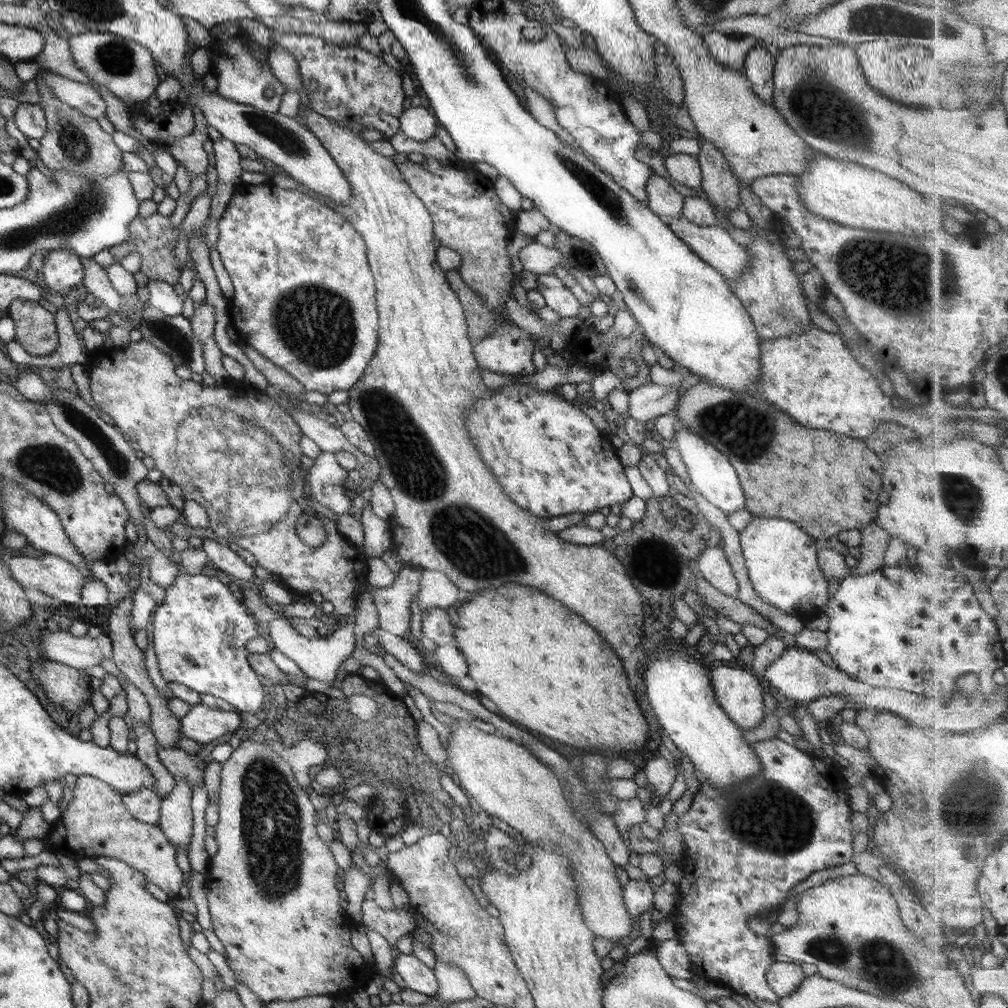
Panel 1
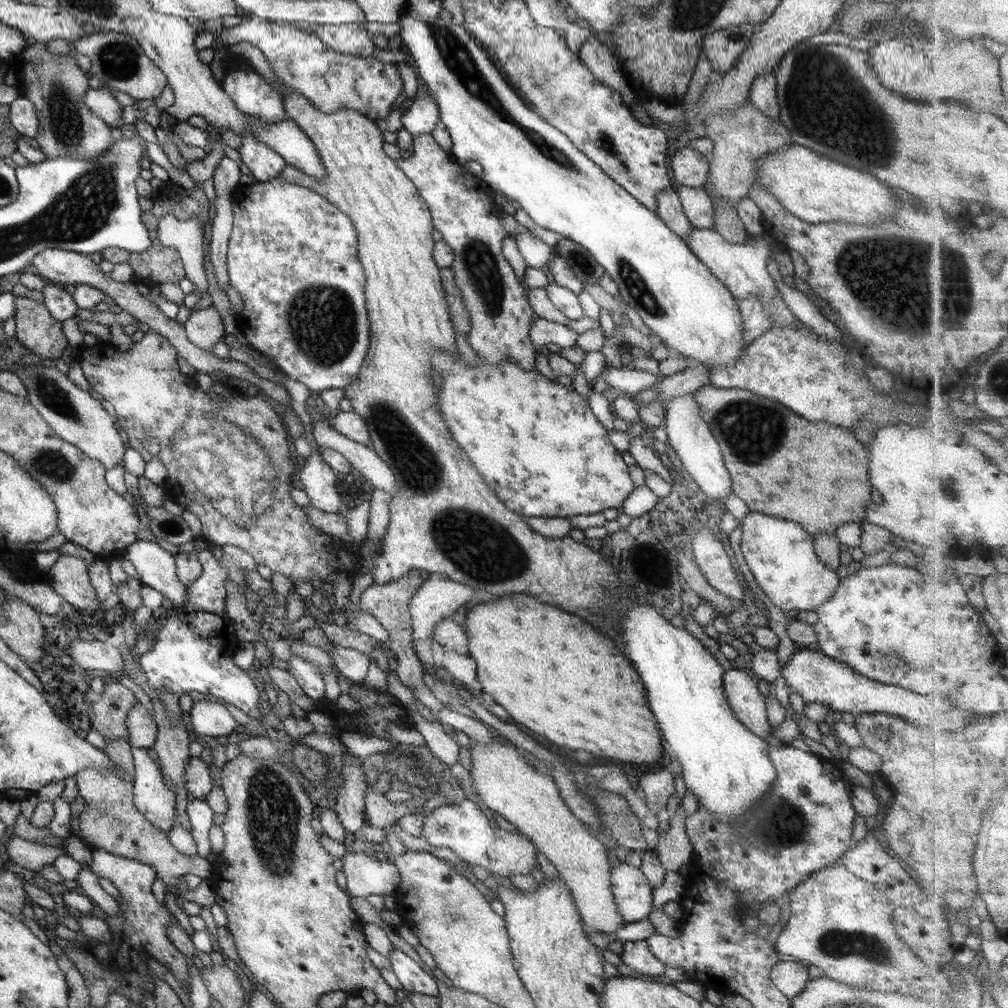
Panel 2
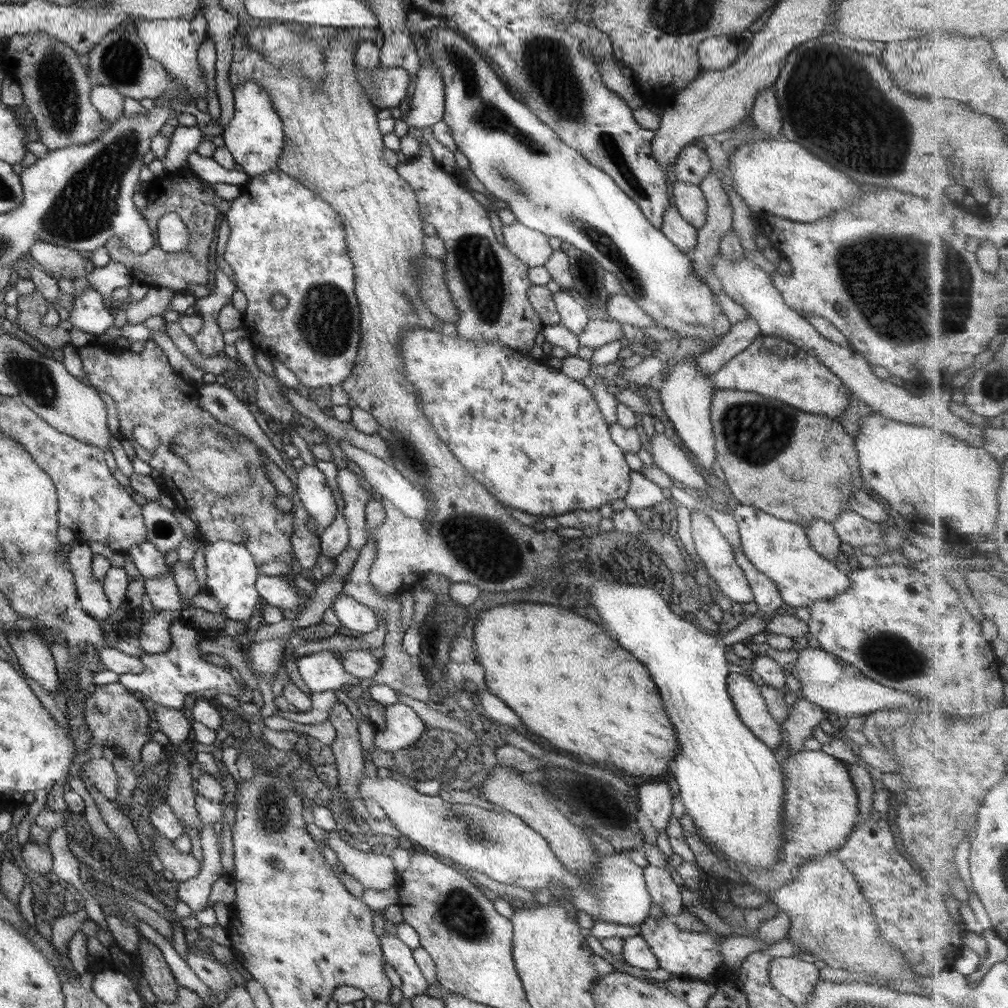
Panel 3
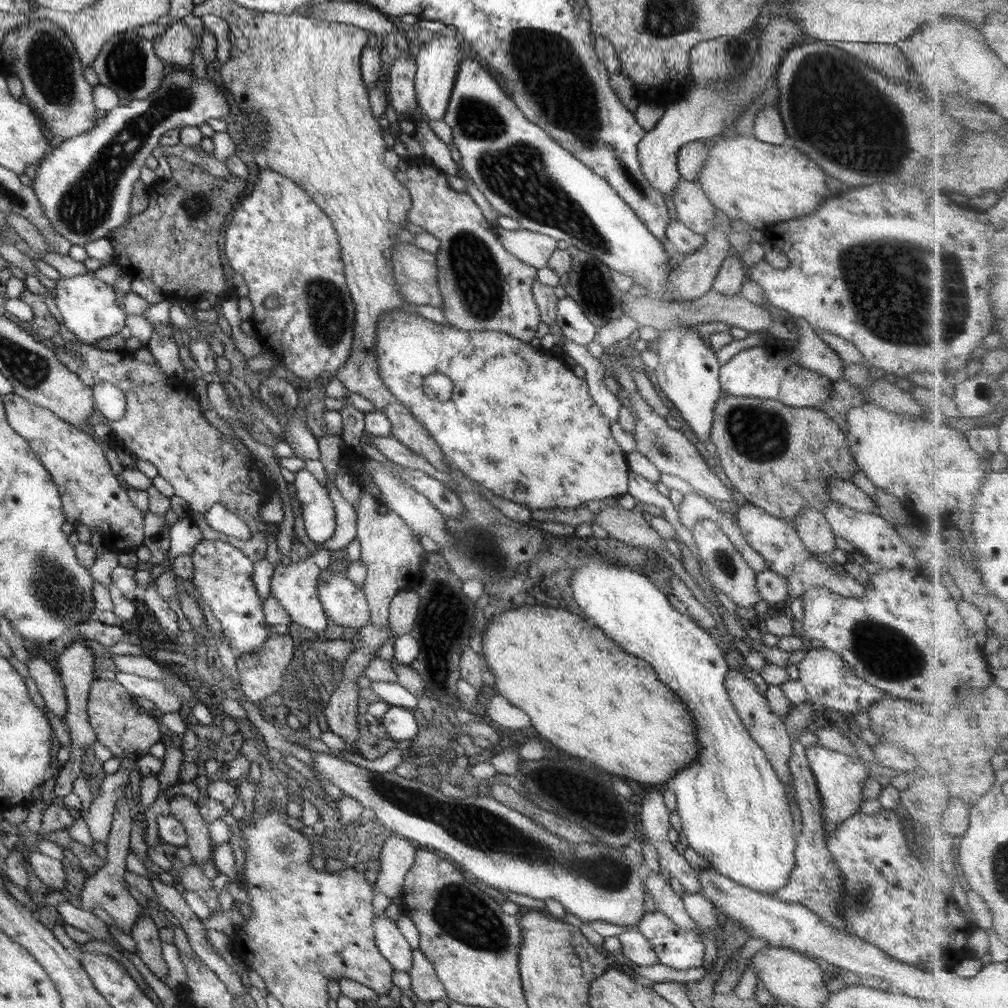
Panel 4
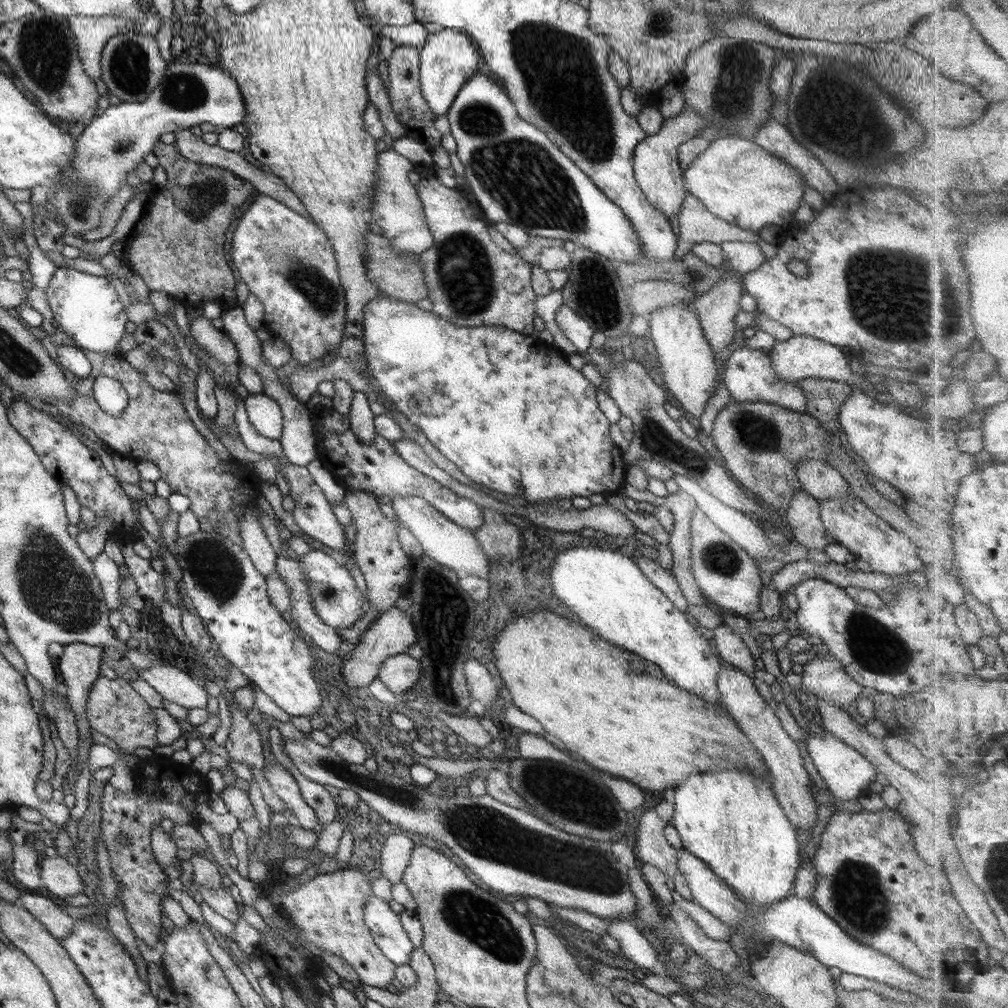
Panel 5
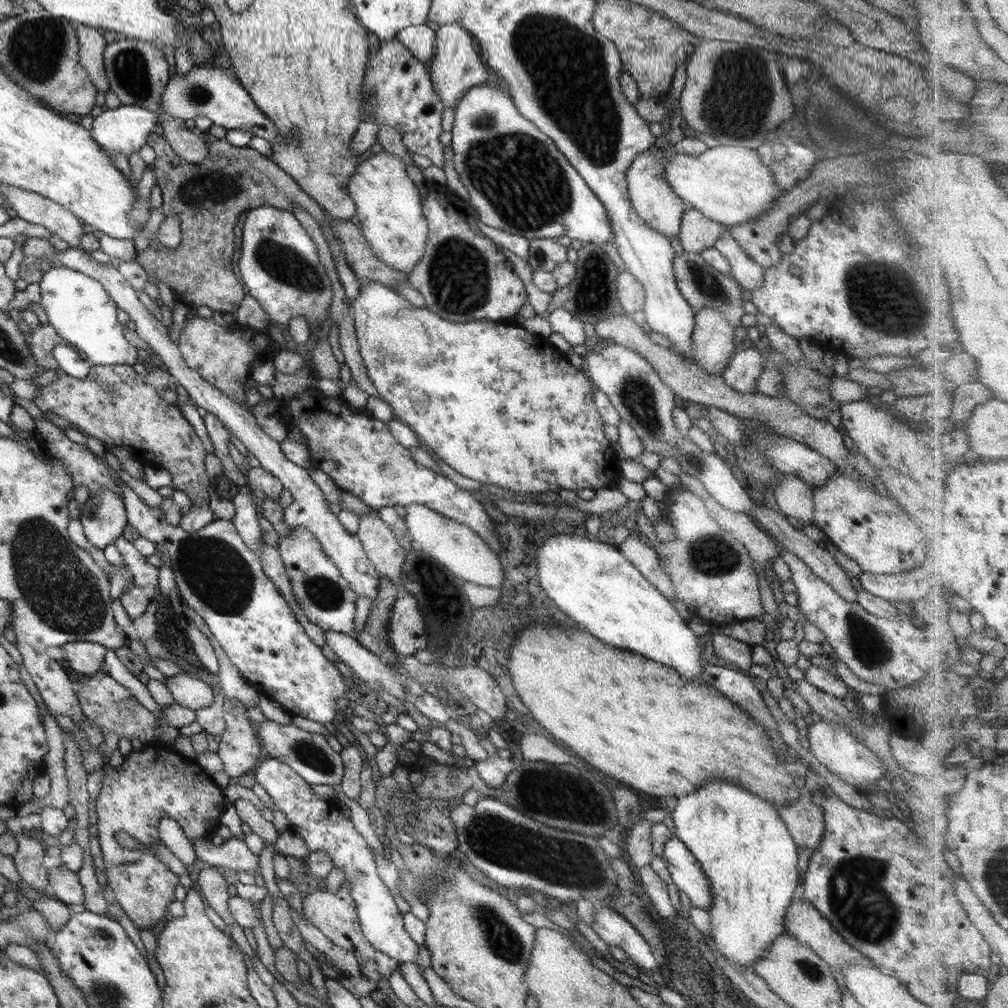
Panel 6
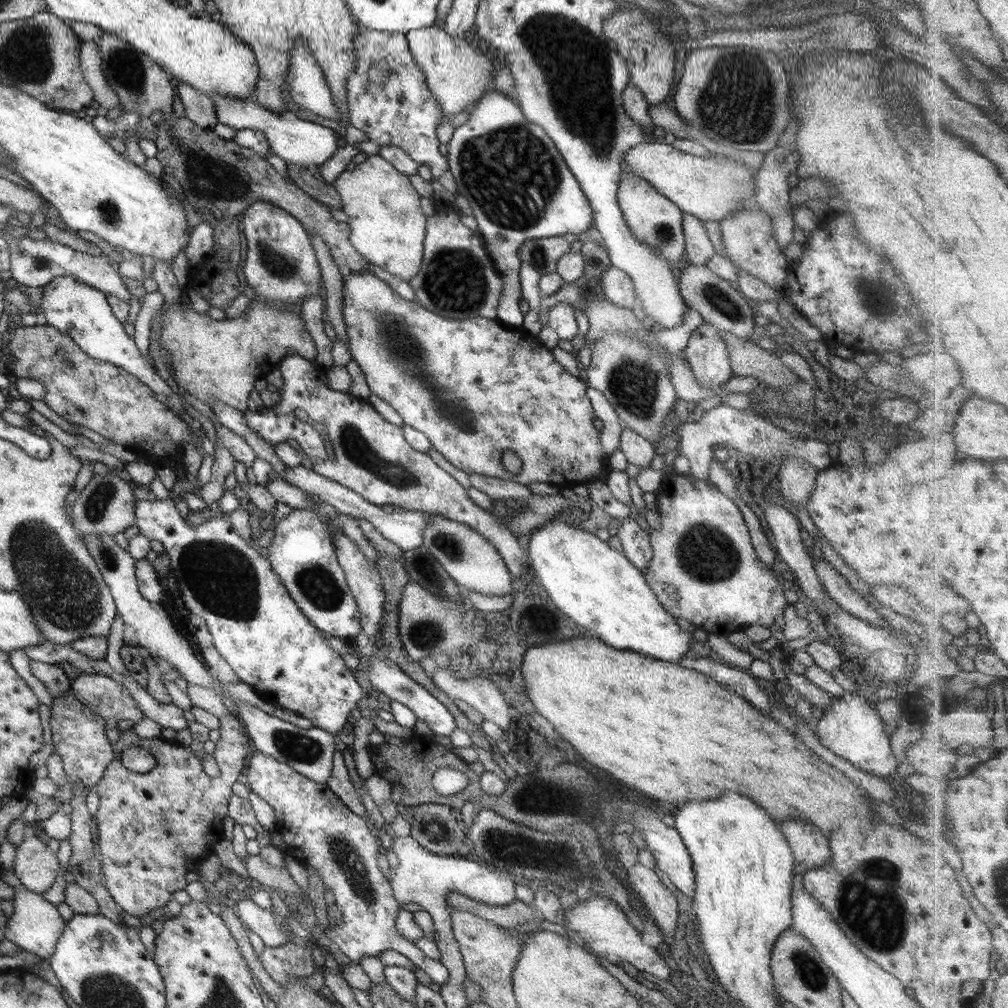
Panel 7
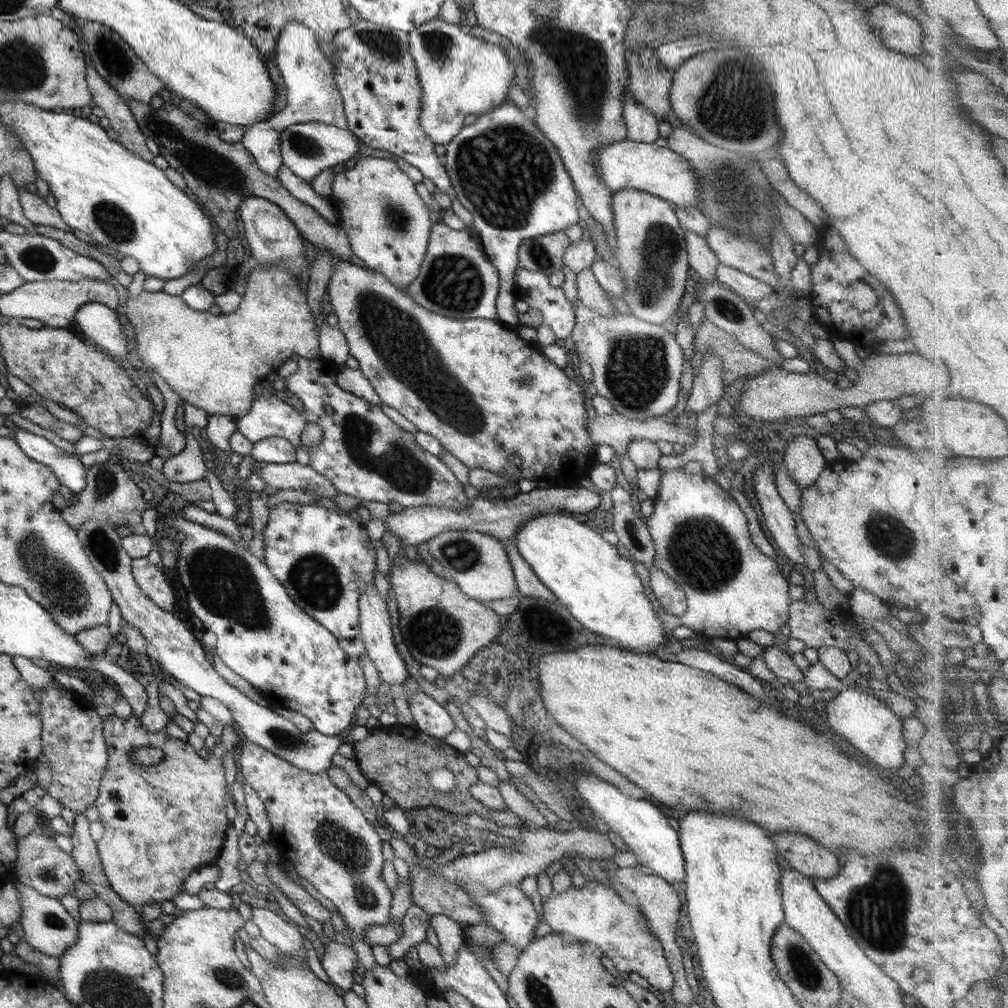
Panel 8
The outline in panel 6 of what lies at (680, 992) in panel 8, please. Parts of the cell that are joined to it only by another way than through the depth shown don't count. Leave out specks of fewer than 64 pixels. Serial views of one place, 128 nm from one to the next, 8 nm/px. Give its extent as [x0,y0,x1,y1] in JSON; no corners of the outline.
[635,865,675,919]

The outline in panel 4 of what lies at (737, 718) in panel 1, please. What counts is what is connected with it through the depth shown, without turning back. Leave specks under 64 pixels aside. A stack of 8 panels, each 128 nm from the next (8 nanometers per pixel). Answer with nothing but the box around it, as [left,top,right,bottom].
[724,669,791,787]

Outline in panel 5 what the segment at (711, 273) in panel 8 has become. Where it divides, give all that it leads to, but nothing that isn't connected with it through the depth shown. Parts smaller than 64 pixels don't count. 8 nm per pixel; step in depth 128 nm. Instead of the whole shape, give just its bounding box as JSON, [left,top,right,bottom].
[676,193,761,257]

